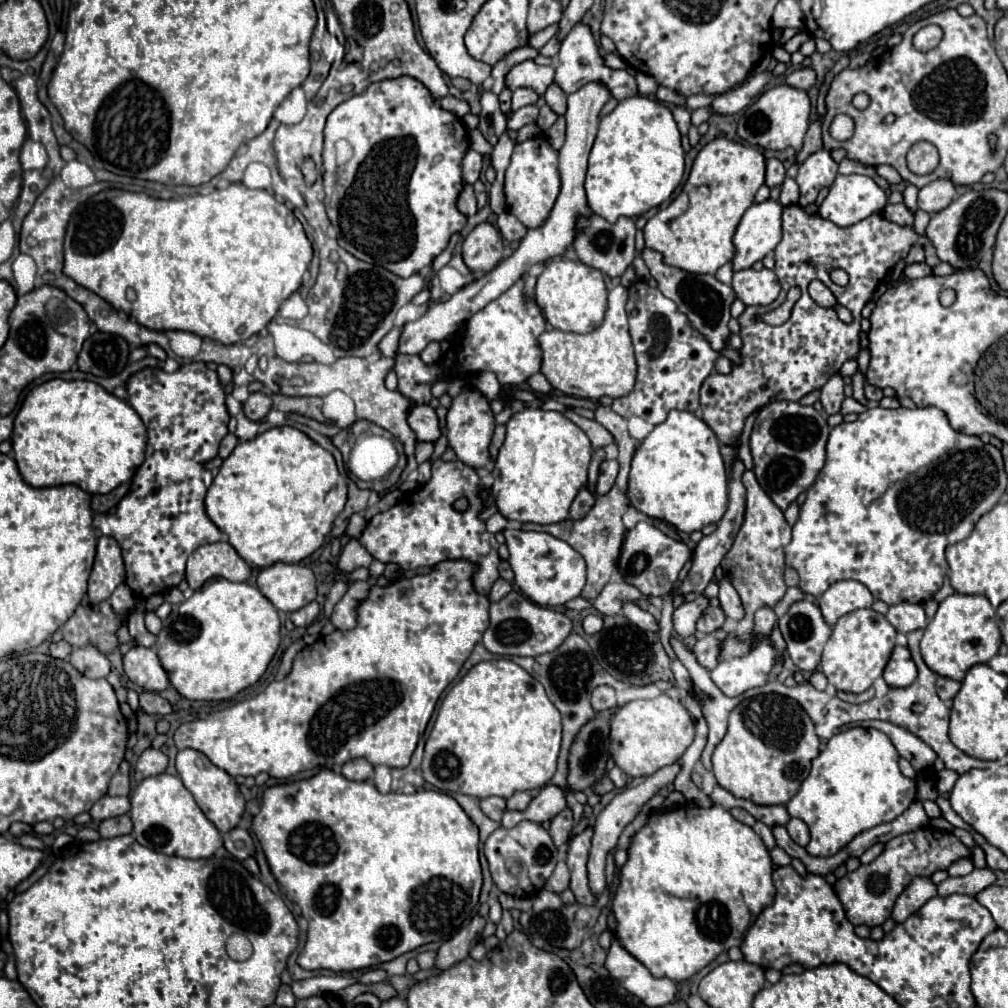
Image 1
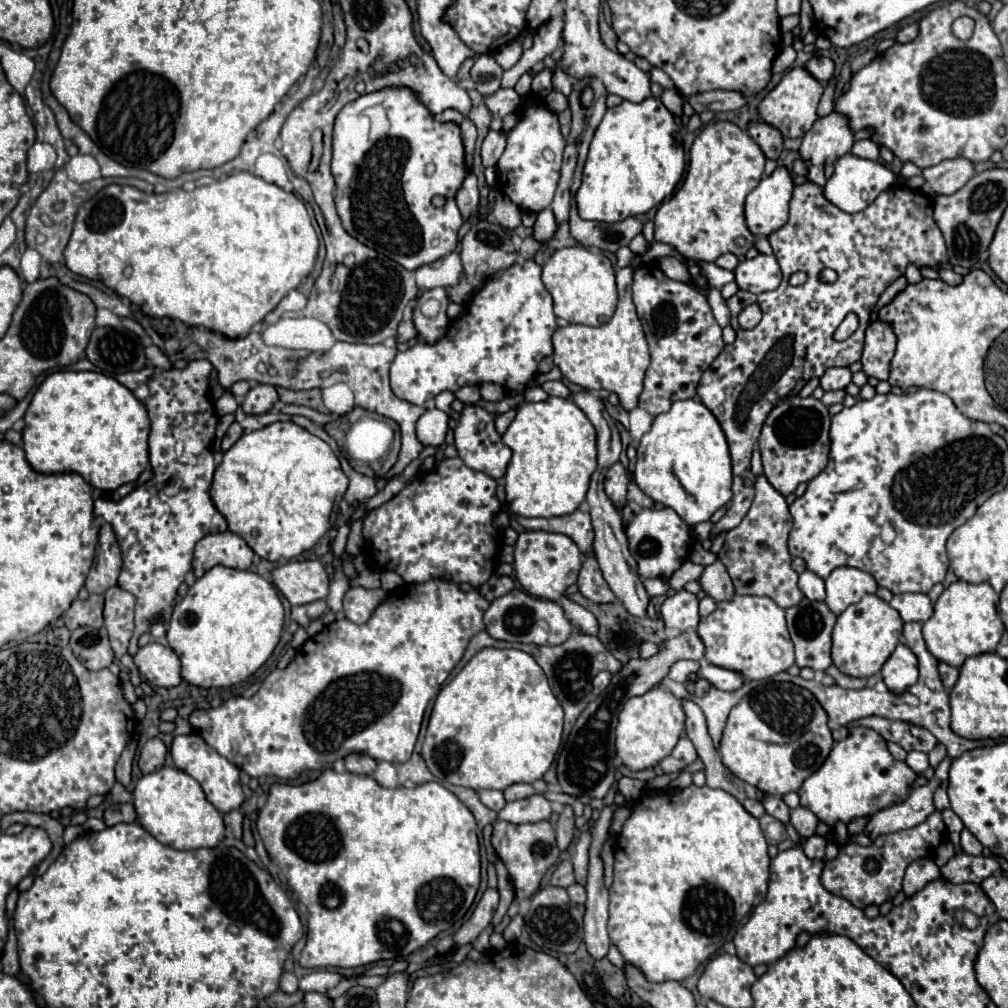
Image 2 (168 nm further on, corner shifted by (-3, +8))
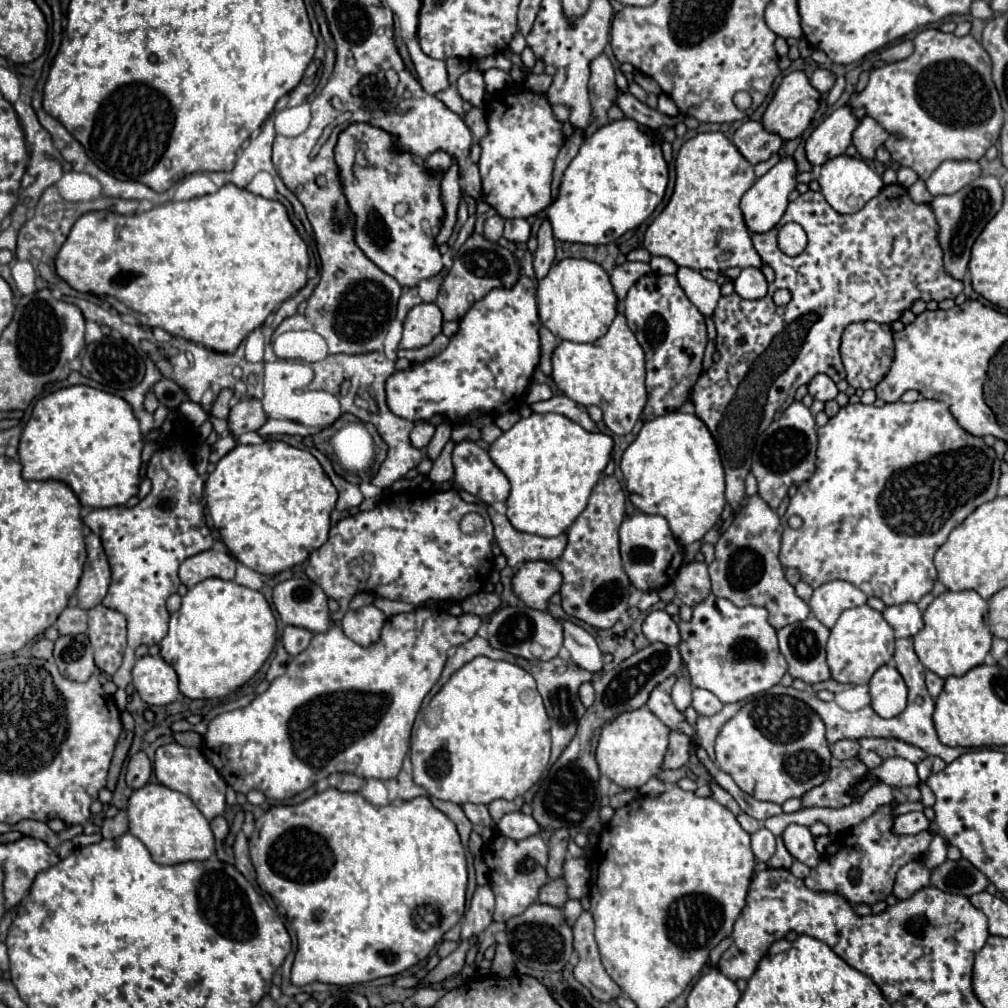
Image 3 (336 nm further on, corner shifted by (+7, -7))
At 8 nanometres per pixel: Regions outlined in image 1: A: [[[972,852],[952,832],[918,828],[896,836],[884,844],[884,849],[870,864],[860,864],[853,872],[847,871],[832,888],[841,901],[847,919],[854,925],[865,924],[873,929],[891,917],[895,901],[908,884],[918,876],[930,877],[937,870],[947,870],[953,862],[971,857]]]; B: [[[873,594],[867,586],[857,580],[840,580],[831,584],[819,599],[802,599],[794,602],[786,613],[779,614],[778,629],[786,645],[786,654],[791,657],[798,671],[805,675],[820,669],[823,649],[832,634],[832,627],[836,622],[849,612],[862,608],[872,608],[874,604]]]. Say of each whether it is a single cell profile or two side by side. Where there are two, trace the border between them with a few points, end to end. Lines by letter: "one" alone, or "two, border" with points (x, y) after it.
A: one
B: two, border (816, 601), (822, 617), (831, 627)

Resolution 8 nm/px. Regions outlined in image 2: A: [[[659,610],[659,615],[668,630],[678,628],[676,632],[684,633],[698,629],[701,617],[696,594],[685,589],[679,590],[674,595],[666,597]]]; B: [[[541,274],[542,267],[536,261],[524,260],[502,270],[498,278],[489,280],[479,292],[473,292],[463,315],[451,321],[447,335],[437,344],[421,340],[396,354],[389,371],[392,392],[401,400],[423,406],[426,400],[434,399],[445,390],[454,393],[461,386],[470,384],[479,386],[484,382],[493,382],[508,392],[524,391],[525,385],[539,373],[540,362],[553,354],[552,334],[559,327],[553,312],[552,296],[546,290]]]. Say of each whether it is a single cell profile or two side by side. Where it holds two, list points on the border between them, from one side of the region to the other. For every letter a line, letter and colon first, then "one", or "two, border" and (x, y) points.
A: one
B: one

